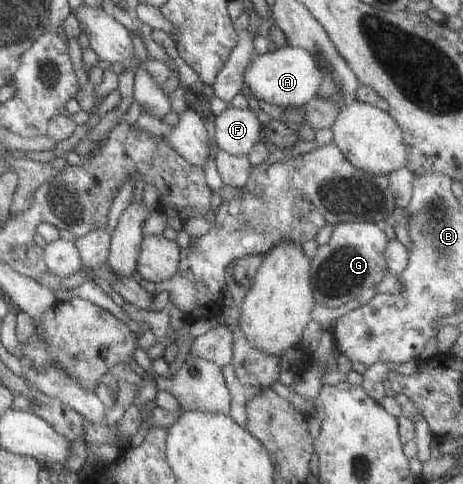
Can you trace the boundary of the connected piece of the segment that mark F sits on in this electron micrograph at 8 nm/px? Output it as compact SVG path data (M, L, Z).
M227 105L225 111L215 116L215 131L213 131L218 149L234 156L246 156L257 141L263 137L263 124L258 120L256 113L250 108L236 108Z

